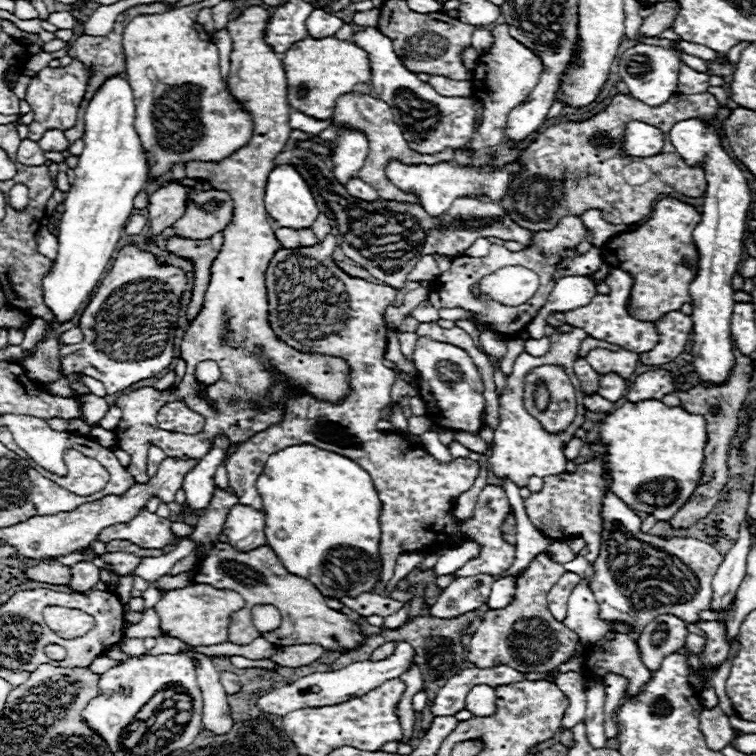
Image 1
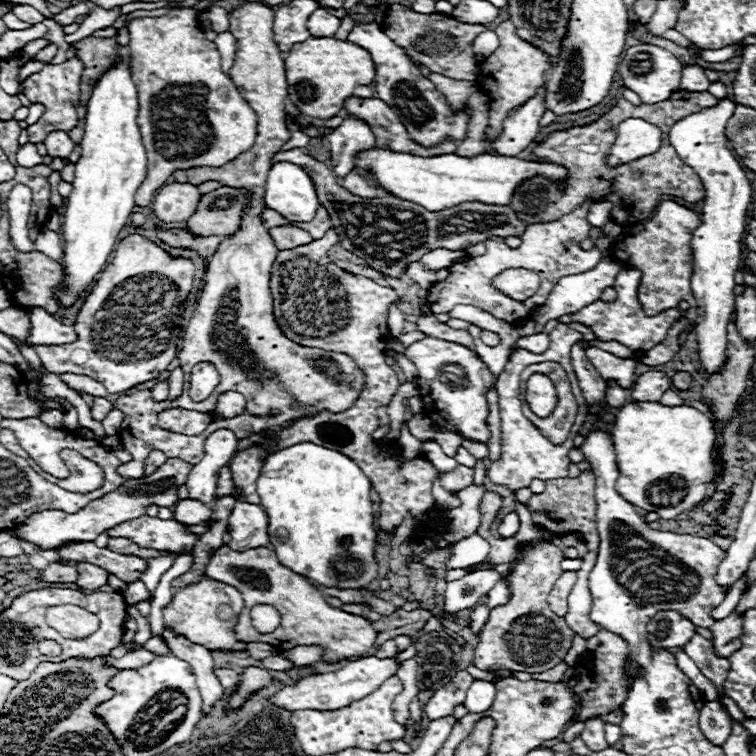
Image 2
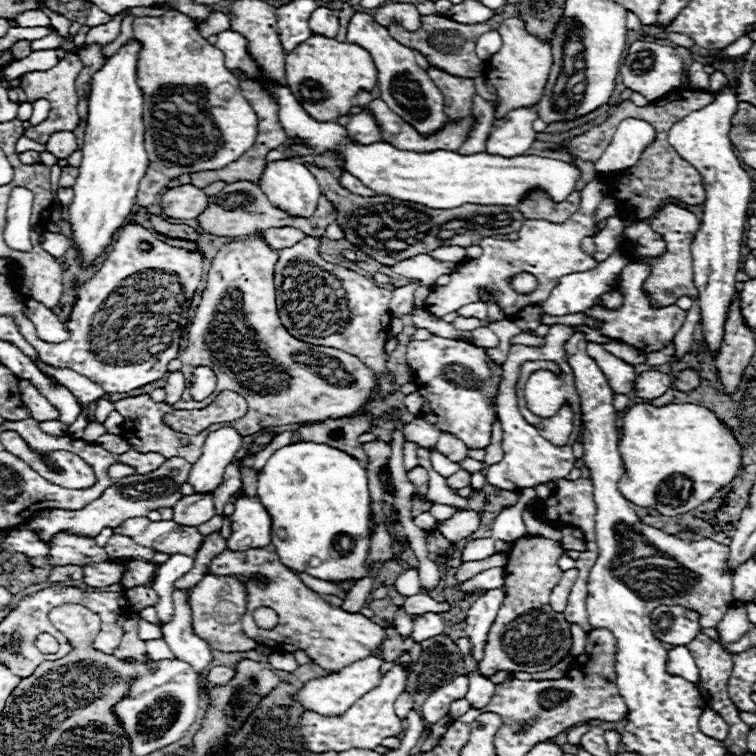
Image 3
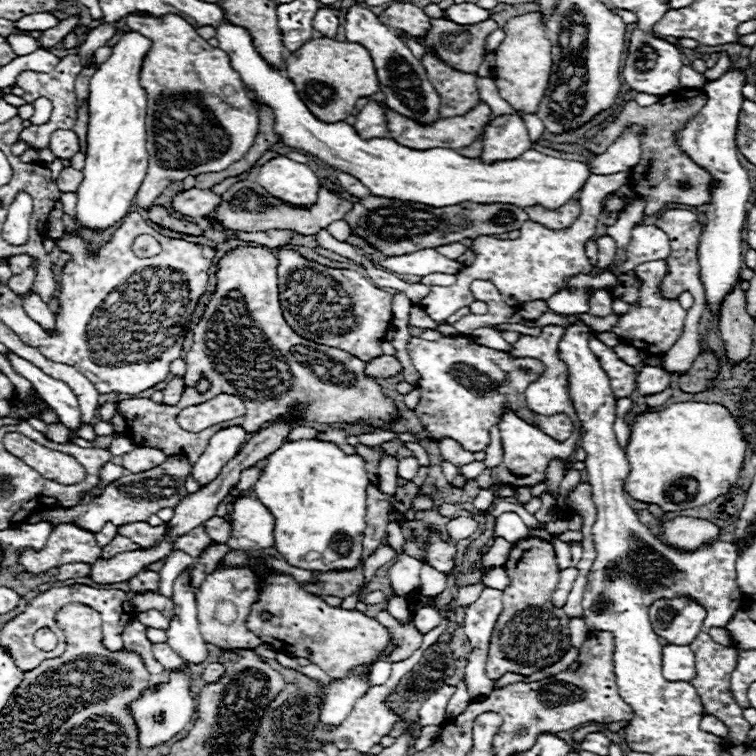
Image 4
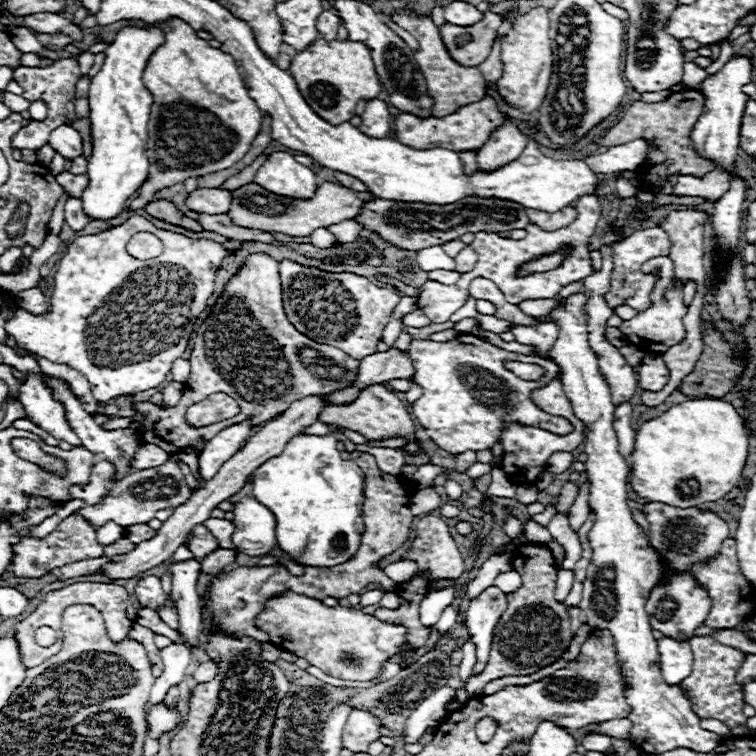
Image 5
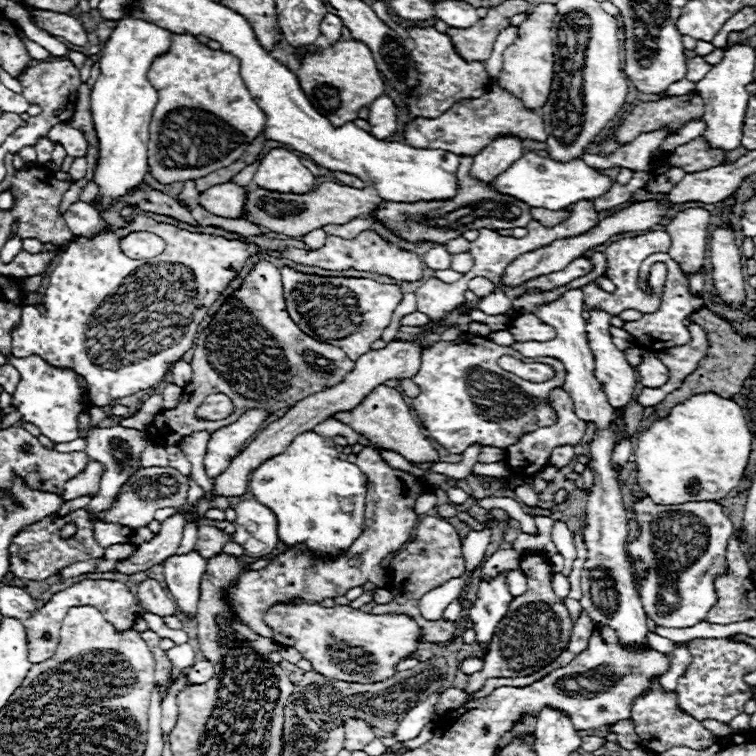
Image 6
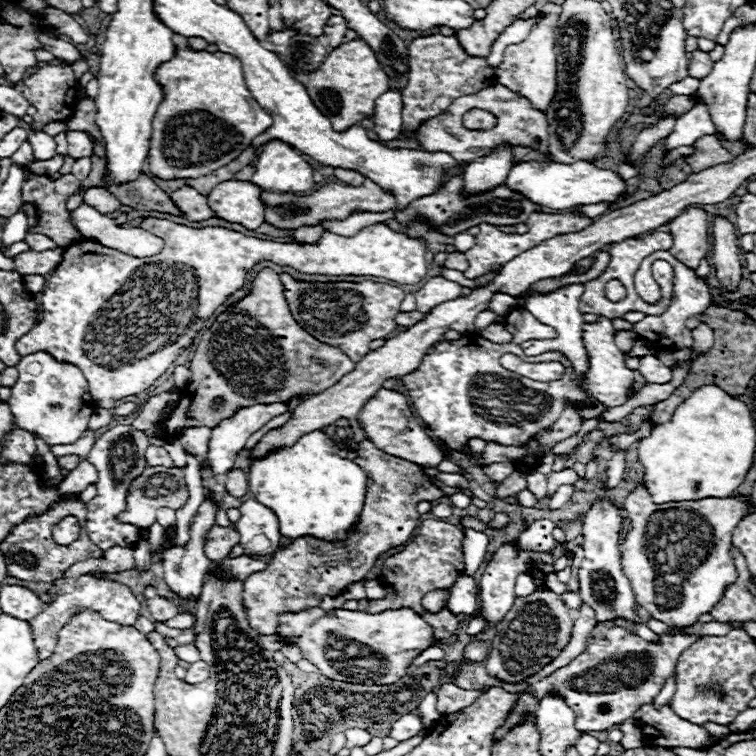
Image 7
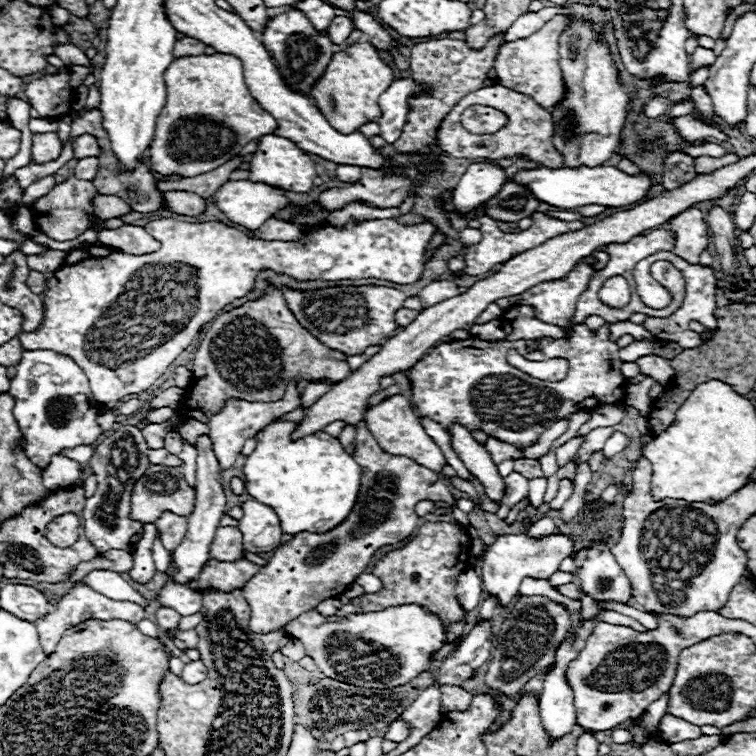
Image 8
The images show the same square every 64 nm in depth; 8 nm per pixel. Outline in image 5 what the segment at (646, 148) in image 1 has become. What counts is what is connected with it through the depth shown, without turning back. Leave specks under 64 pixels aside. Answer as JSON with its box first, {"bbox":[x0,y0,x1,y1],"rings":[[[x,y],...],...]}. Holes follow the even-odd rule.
{"bbox":[584,140,646,174],"rings":[[[630,140],[624,144],[610,146],[604,154],[588,156],[584,162],[592,168],[594,174],[612,174],[622,170],[636,170],[646,158],[646,142],[644,140]]]}

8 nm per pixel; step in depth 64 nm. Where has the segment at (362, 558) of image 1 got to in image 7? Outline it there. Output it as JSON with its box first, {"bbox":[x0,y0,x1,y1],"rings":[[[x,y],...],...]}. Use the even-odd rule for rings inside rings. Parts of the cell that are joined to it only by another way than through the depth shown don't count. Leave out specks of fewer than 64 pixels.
{"bbox":[248,430,366,540],"rings":[[[320,430],[304,434],[294,446],[288,446],[284,450],[272,452],[262,460],[250,462],[248,468],[248,488],[252,496],[274,510],[280,522],[280,534],[286,538],[300,538],[300,536],[312,536],[318,540],[346,540],[350,526],[354,526],[360,520],[364,498],[366,498],[366,474],[364,470],[354,464],[352,460],[338,456],[340,448],[334,440],[330,440]]]}

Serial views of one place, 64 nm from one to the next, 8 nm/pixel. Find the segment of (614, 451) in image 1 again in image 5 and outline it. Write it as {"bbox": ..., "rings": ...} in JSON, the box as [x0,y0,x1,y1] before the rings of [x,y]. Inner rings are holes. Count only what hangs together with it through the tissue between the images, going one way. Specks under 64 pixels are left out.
{"bbox":[630,400,746,508],"rings":[[[686,400],[642,422],[636,430],[630,486],[648,502],[690,508],[728,494],[738,484],[746,458],[744,422],[732,404],[724,400]]]}

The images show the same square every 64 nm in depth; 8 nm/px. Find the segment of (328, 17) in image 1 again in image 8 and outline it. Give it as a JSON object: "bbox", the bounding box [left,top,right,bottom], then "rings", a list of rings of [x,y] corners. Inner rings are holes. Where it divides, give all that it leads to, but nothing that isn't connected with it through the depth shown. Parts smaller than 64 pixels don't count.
{"bbox":[326,16,354,44],"rings":[[[336,16],[330,22],[330,26],[328,26],[326,32],[328,32],[328,36],[330,36],[330,40],[334,44],[342,44],[352,30],[354,30],[354,26],[352,26],[352,20],[348,16]]]}

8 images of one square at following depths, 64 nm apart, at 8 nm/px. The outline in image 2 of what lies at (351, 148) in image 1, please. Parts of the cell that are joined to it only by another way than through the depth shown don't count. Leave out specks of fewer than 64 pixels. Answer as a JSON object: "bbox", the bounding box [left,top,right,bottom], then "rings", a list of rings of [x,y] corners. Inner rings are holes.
{"bbox":[326,118,374,180],"rings":[[[346,118],[326,136],[326,140],[332,146],[332,172],[340,180],[354,170],[354,156],[360,150],[370,150],[374,146],[372,130],[362,120],[354,118]]]}

